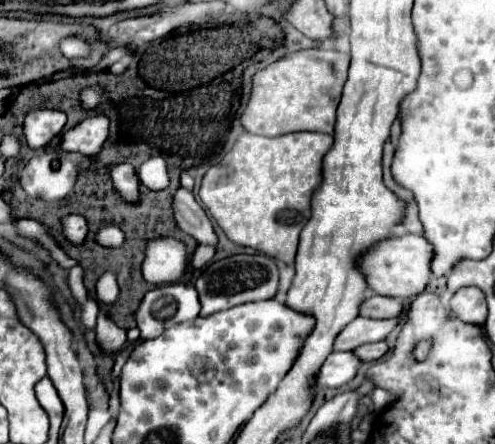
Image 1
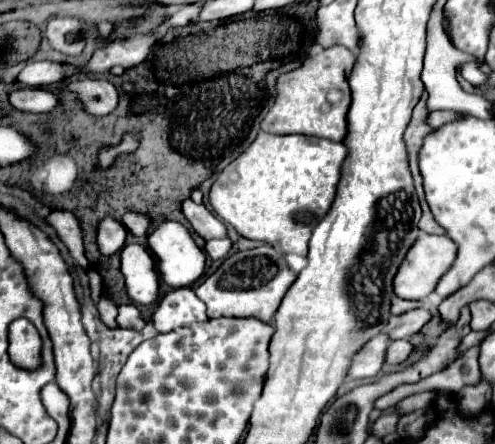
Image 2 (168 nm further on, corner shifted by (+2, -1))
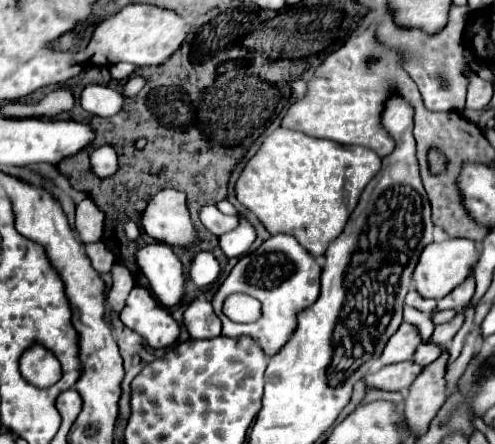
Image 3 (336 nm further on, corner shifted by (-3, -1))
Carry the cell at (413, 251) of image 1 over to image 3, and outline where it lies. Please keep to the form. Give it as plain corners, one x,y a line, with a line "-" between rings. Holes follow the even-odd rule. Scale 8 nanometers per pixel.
453,238
453,240
445,240
445,242
433,242
423,250
423,256
419,258
419,264
413,272
413,282
415,282
415,290
421,296
427,298
443,298
447,296
453,288
457,288
461,282
465,282
471,274
473,274
473,266
479,260
479,248
473,240
465,240
465,238

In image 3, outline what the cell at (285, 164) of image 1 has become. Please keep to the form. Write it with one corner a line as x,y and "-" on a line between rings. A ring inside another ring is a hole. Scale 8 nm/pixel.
277,128
241,172
235,192
271,234
293,234
315,258
343,232
361,192
381,170
381,158
363,146
341,146
331,140

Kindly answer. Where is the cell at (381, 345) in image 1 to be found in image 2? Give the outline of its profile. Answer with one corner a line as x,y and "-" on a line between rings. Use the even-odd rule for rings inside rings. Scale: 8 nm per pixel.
394,340
386,350
386,364
400,364
408,358
412,344
408,340

